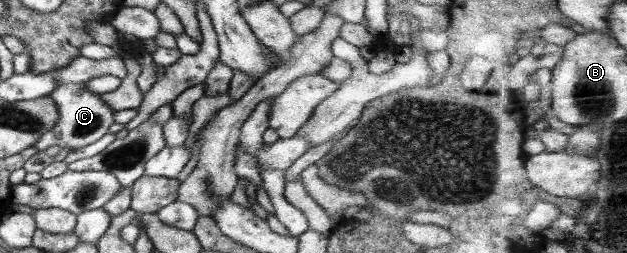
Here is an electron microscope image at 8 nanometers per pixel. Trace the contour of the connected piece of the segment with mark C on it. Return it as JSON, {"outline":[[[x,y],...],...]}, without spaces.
{"outline":[[[65,83],[59,85],[50,97],[54,104],[57,105],[59,118],[55,126],[45,131],[35,142],[34,147],[39,151],[45,151],[49,156],[57,156],[62,148],[83,148],[92,142],[97,142],[105,133],[109,132],[111,126],[115,124],[113,117],[114,108],[111,108],[100,97],[86,88],[87,84],[83,83]]]}

